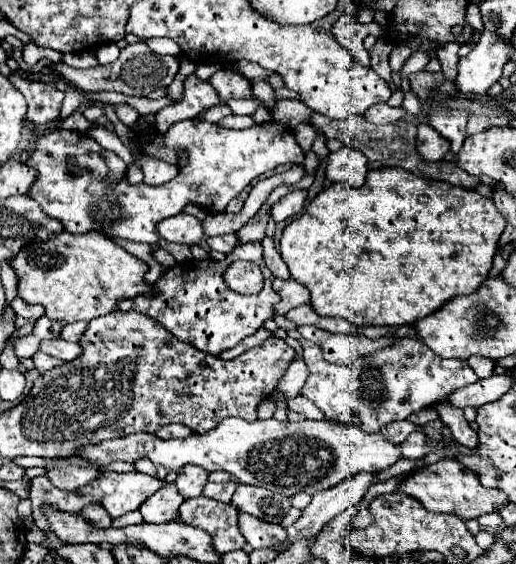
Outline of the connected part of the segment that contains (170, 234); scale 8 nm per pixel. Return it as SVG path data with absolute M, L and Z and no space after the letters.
M180 212L172 218L166 218L164 222L160 222L160 226L156 230L162 240L174 242L174 244L192 246L192 244L200 244L200 240L204 238L200 220L190 214L184 214L184 212Z

